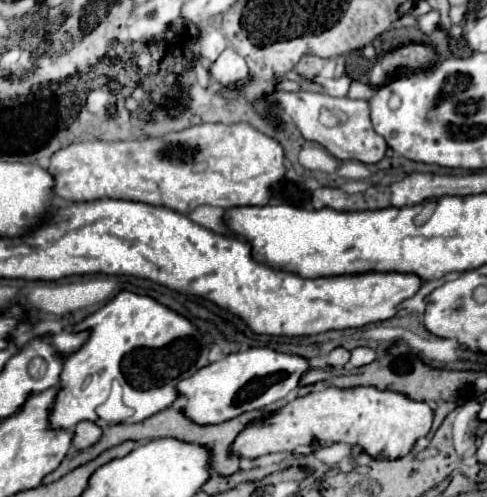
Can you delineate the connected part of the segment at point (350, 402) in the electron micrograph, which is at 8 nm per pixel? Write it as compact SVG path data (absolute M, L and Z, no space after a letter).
M328 386L322 392L312 392L296 400L288 402L282 406L276 414L248 424L238 438L232 444L232 450L238 456L248 456L248 458L258 458L262 454L272 454L272 452L292 452L298 446L310 446L312 438L318 438L320 444L326 442L346 442L350 446L362 446L368 454L378 456L378 458L400 458L406 456L414 442L420 436L426 436L432 426L432 408L426 402L416 402L408 398L406 394L392 392L392 390L376 390L374 386L356 386L356 388L336 388Z

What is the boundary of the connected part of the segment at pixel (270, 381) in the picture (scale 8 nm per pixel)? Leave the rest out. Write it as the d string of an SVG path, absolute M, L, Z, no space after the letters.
M254 346L244 352L228 354L224 360L200 368L194 376L178 382L176 390L188 398L184 414L196 424L220 424L242 412L260 410L288 396L312 366L304 356L276 352L266 346Z

